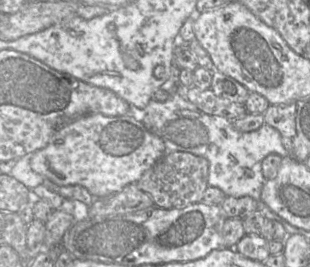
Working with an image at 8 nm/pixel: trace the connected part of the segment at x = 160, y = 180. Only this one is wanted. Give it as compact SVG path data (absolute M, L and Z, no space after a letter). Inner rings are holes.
M177 151L167 152L135 184L151 196L154 206L172 209L201 202L203 194L209 186L208 177L209 162L204 157Z

